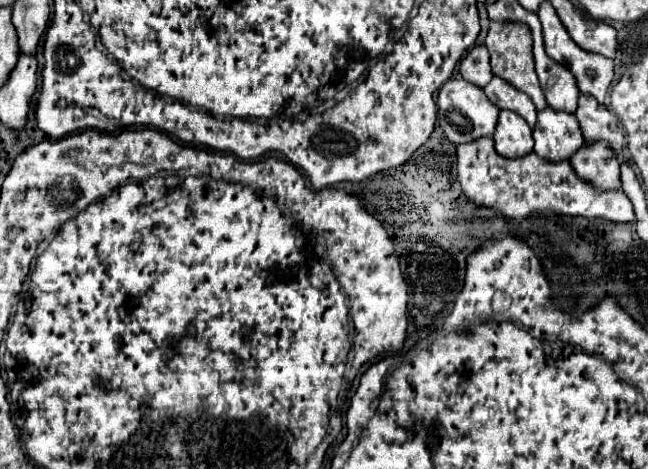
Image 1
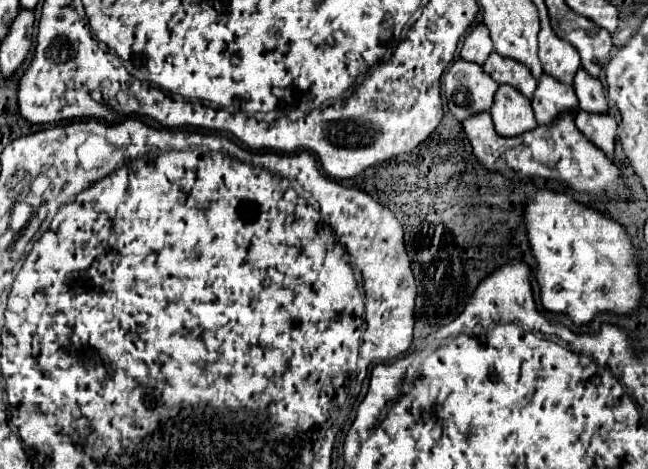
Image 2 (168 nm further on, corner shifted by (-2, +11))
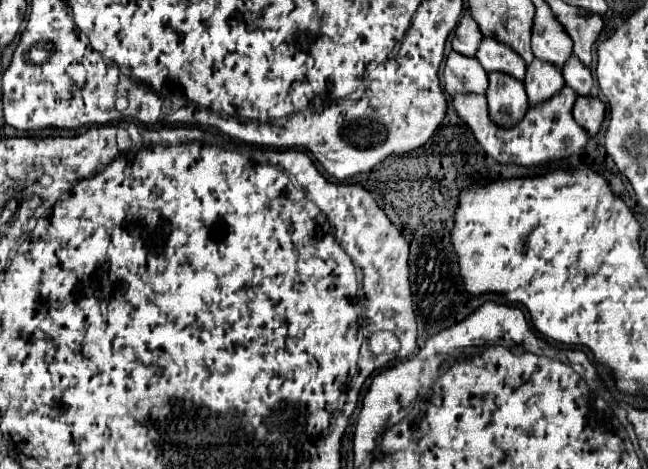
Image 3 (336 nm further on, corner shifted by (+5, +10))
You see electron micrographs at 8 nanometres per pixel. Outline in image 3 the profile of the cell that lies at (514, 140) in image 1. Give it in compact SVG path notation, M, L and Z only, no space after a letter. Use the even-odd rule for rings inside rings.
M490 73L488 79L490 85L486 91L486 99L490 119L504 129L518 125L528 111L524 85L520 85L520 81L512 81L512 77L504 77L504 73Z

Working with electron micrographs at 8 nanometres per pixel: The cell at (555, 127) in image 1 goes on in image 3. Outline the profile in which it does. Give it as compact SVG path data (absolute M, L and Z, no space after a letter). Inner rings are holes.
M532 61L532 65L528 65L526 69L526 79L524 79L524 87L526 87L526 95L530 105L538 105L544 103L548 99L552 99L558 91L564 89L564 77L562 71L558 71L554 65L548 63L540 63L540 61Z

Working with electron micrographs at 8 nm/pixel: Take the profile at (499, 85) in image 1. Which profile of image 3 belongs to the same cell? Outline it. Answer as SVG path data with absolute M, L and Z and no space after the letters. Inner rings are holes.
M484 39L476 59L480 61L480 65L486 69L486 73L498 71L498 73L506 73L518 81L524 81L526 77L526 65L522 61L520 55L516 55L512 49L508 49L508 45L500 45L494 39Z

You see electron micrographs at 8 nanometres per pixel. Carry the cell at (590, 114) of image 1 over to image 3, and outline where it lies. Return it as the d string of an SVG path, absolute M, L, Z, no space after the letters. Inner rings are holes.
M570 57L562 69L562 75L566 79L566 85L570 89L574 89L576 95L580 97L590 97L590 91L592 91L592 85L594 85L594 79L592 79L592 73L588 67L580 65L580 61L576 57Z

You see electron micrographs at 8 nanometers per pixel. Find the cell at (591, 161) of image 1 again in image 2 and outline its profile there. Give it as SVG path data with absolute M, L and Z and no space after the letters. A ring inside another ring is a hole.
M579 110L579 116L575 116L575 124L595 146L599 146L605 154L613 156L615 136L619 134L619 124L611 114L595 116L595 112Z

